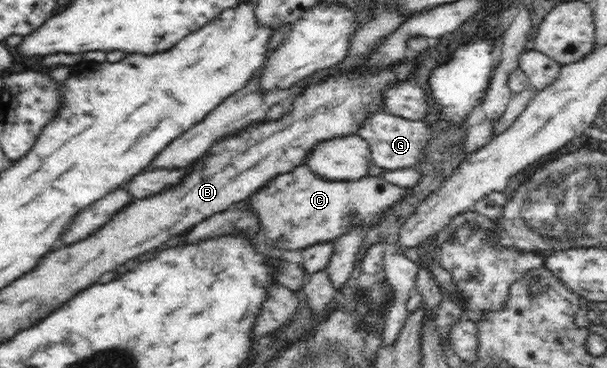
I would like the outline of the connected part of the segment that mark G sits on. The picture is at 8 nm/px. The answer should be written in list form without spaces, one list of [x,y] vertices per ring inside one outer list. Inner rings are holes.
[[[384,110],[370,115],[357,130],[357,135],[369,142],[373,164],[389,170],[398,170],[412,166],[420,166],[426,158],[425,148],[432,140],[432,127],[422,121],[410,121]]]

